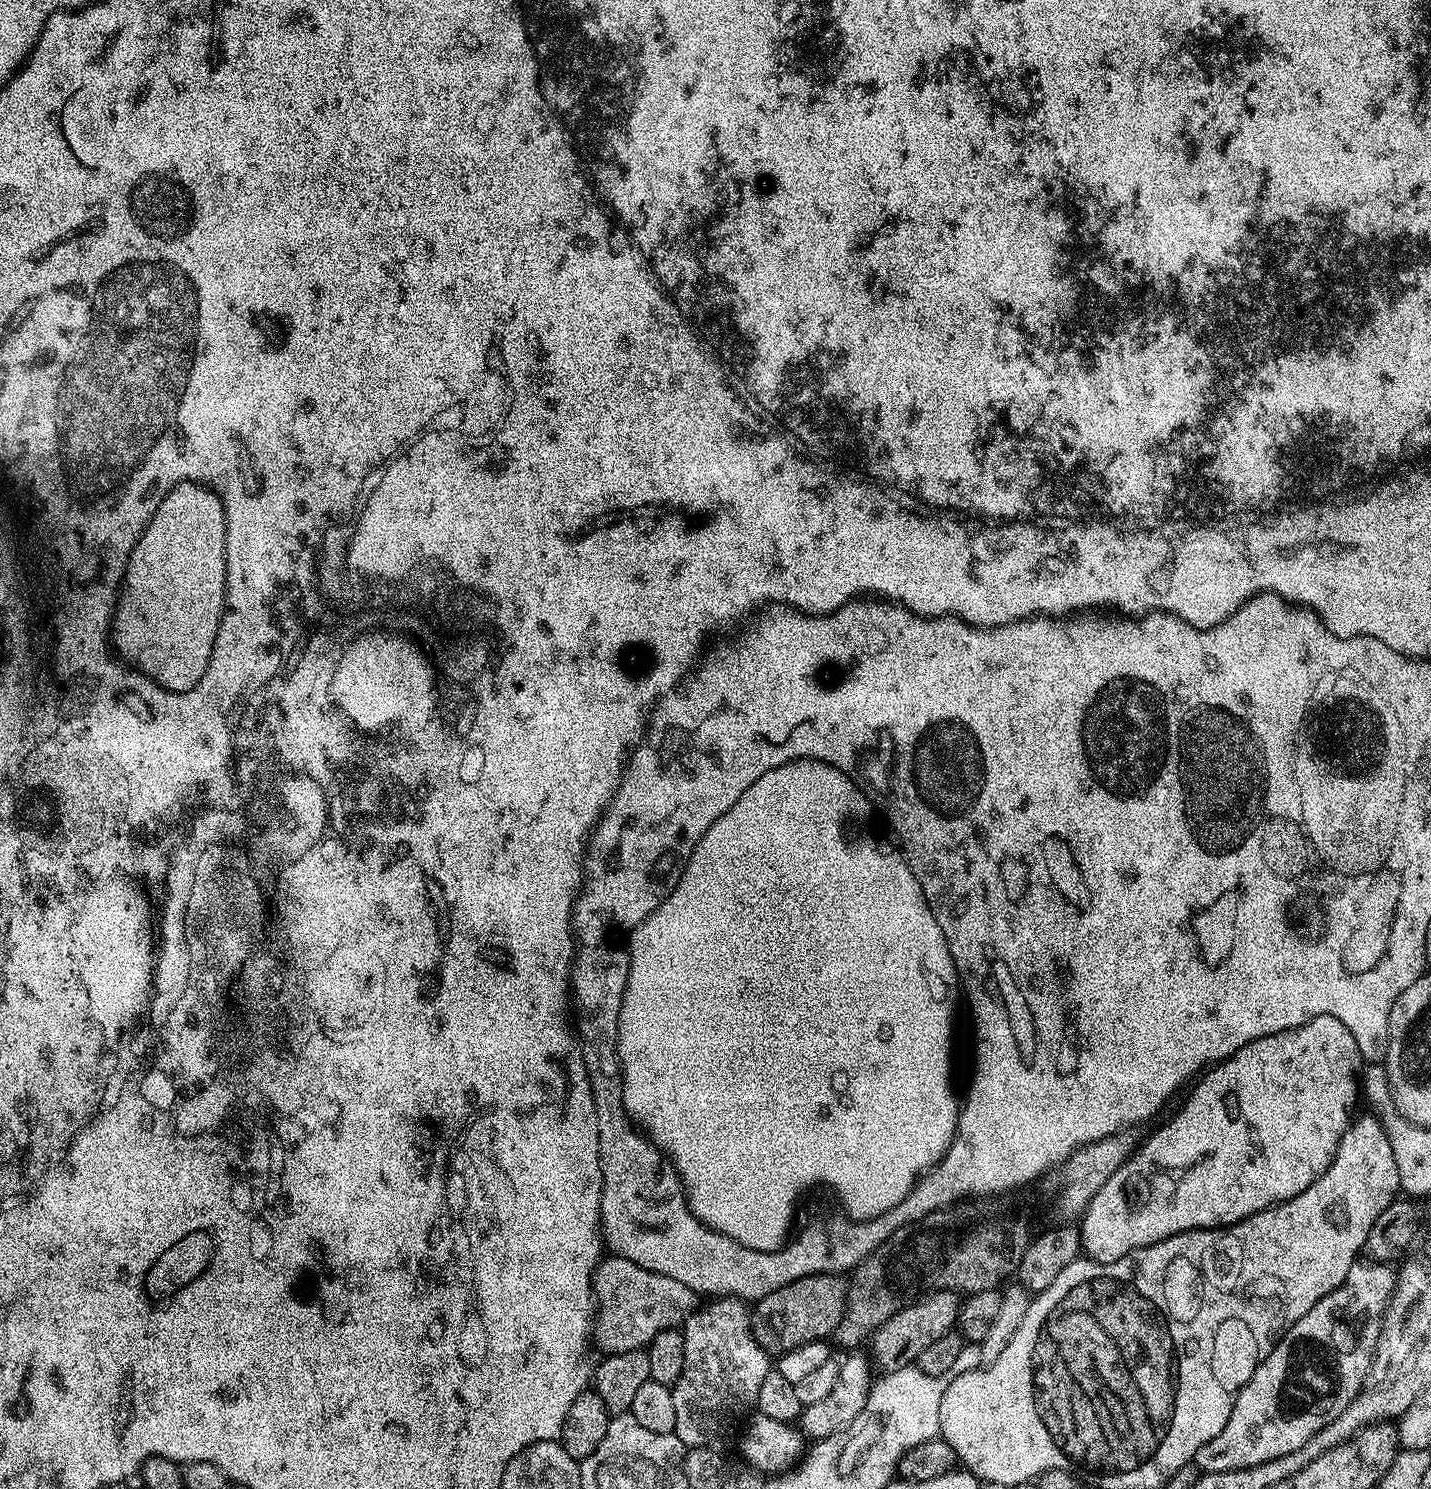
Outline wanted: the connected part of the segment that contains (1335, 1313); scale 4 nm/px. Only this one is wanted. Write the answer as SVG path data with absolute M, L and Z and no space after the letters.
M1357 1262L1350 1266L1350 1274L1326 1298L1322 1298L1298 1322L1289 1326L1287 1332L1273 1343L1270 1354L1254 1370L1250 1382L1242 1386L1236 1395L1234 1406L1222 1434L1218 1434L1206 1446L1198 1450L1194 1464L1201 1473L1242 1470L1282 1458L1290 1450L1298 1450L1306 1438L1318 1434L1322 1426L1334 1422L1346 1406L1365 1387L1368 1371L1372 1365L1372 1355L1376 1353L1376 1343L1380 1337L1380 1324L1388 1299L1396 1285L1396 1272L1387 1264Z

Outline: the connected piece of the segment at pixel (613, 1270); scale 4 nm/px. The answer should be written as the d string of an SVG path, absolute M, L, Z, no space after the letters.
M609 1255L601 1259L592 1277L592 1287L594 1300L598 1305L598 1319L594 1324L594 1344L597 1344L604 1354L629 1352L635 1348L647 1349L648 1343L662 1330L680 1328L698 1304L697 1293L692 1292L690 1286L674 1282L674 1278L666 1278L666 1274L654 1274L650 1270L642 1270L642 1266L634 1266L634 1262L621 1256Z

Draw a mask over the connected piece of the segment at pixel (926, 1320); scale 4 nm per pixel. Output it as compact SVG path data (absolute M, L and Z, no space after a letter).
M930 1292L921 1295L915 1304L899 1308L890 1319L872 1333L871 1355L881 1364L884 1372L907 1368L916 1362L926 1346L933 1345L938 1338L953 1331L960 1319L962 1296L959 1292Z

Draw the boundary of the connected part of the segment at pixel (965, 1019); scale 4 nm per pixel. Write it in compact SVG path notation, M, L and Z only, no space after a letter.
M961 998L950 1006L950 1027L948 1027L948 1092L952 1092L952 1104L956 1104L956 1124L952 1124L952 1136L948 1136L948 1142L941 1144L941 1148L933 1151L924 1163L924 1168L914 1170L910 1174L908 1192L900 1195L889 1208L877 1210L872 1216L861 1216L855 1210L850 1200L843 1196L842 1192L836 1189L836 1184L828 1184L826 1178L814 1178L811 1183L805 1183L801 1192L796 1192L796 1200L790 1202L786 1224L780 1235L780 1241L774 1242L773 1248L768 1249L769 1256L780 1256L780 1252L788 1252L792 1244L800 1244L800 1236L804 1232L812 1232L816 1224L876 1224L876 1220L884 1220L884 1216L892 1216L896 1208L904 1208L908 1200L912 1200L912 1192L924 1184L924 1180L932 1180L940 1168L944 1168L944 1160L952 1156L952 1148L956 1148L956 1140L960 1140L960 1120L964 1120L964 1112L968 1112L968 1096L972 1096L972 1084L976 1084L976 1044L980 1044L980 1032L976 1032L974 1022L974 1010L971 1002Z

